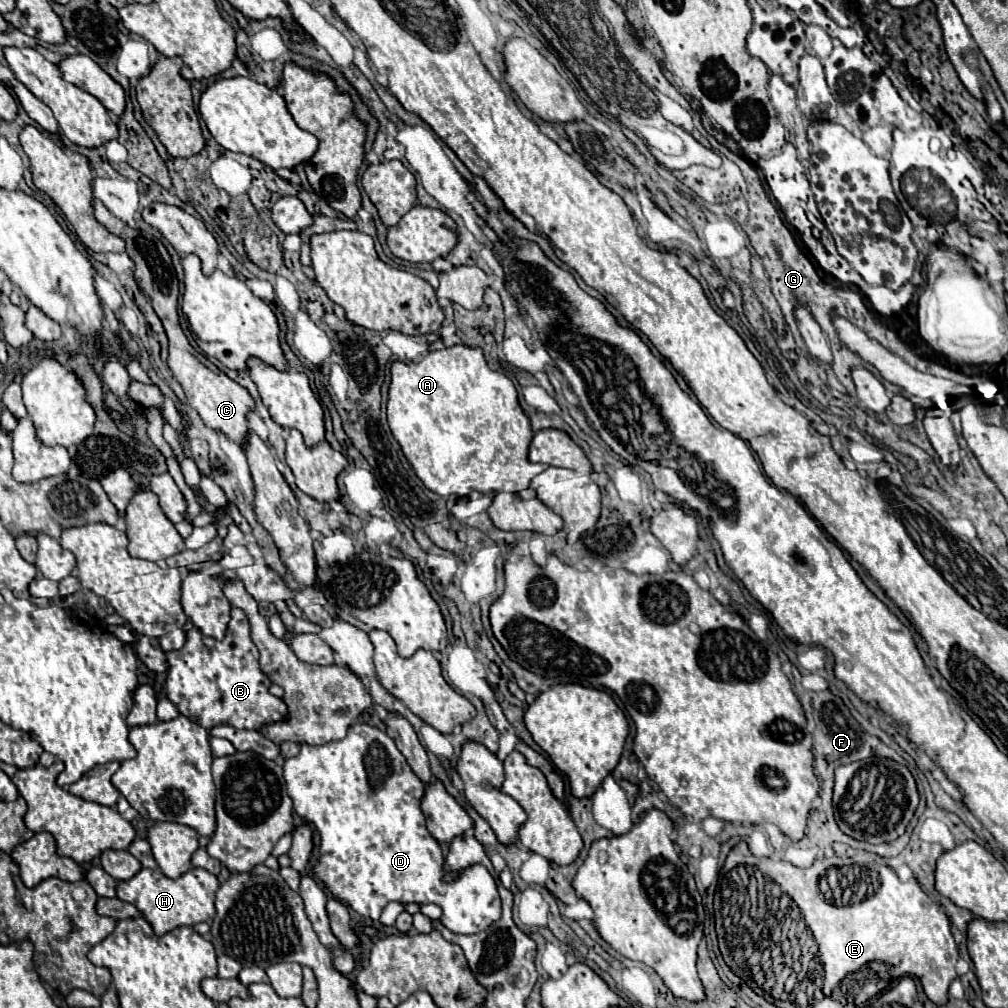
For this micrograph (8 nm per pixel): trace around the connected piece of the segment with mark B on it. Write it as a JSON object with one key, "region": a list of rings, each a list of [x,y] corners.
{"region":[[[231,609],[231,621],[223,641],[205,637],[199,629],[191,629],[183,649],[167,653],[167,699],[181,715],[191,717],[205,729],[215,725],[259,729],[263,723],[275,723],[287,717],[283,699],[269,693],[271,681],[259,667],[259,651],[253,645],[249,631],[245,613],[241,609]]]}

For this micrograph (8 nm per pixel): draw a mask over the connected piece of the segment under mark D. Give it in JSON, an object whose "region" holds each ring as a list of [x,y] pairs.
{"region":[[[357,723],[349,727],[347,737],[341,741],[331,741],[321,747],[303,745],[295,757],[283,763],[283,775],[295,813],[309,821],[317,829],[321,839],[321,855],[311,873],[329,889],[329,893],[337,901],[343,901],[343,905],[351,907],[361,917],[379,921],[383,907],[391,901],[403,905],[435,903],[443,909],[441,923],[449,931],[459,935],[485,931],[493,921],[501,917],[501,899],[497,885],[483,865],[469,867],[453,883],[443,881],[443,851],[441,845],[429,835],[425,827],[425,815],[421,813],[421,793],[425,793],[425,785],[415,777],[405,757],[395,747],[395,741],[385,731]]]}

